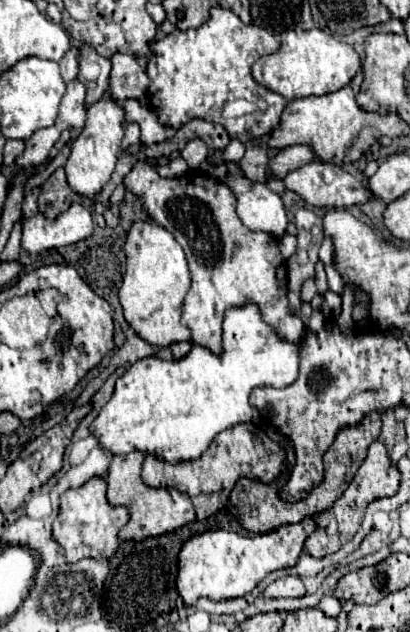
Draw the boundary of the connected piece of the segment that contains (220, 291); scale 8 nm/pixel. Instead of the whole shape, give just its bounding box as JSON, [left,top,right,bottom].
[123,163,303,353]

